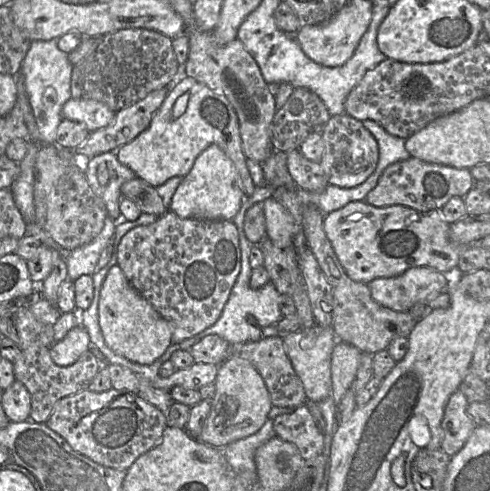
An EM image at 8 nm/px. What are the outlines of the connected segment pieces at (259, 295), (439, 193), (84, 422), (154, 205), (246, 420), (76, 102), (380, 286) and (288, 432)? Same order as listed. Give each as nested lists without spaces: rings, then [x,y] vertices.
[[[239,237],[239,244],[241,250],[241,271],[219,319],[212,326],[198,334],[198,341],[210,334],[216,334],[230,344],[258,341],[262,337],[264,328],[276,324],[283,317],[279,307],[280,294],[272,282],[269,281],[259,289],[252,289],[249,286],[252,272],[249,255],[254,244],[247,237]]]
[[[410,156],[389,165],[365,201],[376,207],[401,205],[420,212],[440,211],[451,198],[463,198],[472,189],[474,182],[469,169],[429,163]]]
[[[114,388],[99,393],[86,389],[58,400],[45,423],[63,437],[74,451],[102,466],[118,470],[127,470],[139,456],[158,444],[168,426],[166,413],[136,394]]]
[[[137,177],[125,182],[121,186],[121,193],[122,197],[132,200],[142,213],[161,217],[170,210],[165,207],[156,187]]]
[[[228,357],[218,366],[215,393],[211,399],[211,410],[203,426],[199,440],[216,448],[256,433],[268,418],[272,407],[269,392],[263,378],[247,360]]]
[[[70,98],[62,108],[63,119],[83,124],[91,133],[109,126],[116,112],[97,100]]]
[[[414,267],[401,275],[389,278],[376,278],[369,284],[373,300],[378,304],[398,312],[409,312],[418,303],[427,304],[437,298],[440,293],[447,292],[448,282],[445,276],[430,267]]]
[[[305,404],[298,406],[291,413],[275,417],[273,429],[277,437],[293,443],[304,460],[322,453],[324,435],[317,428]]]

